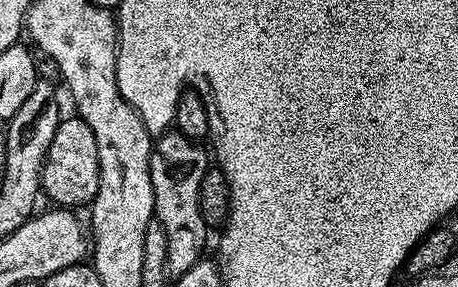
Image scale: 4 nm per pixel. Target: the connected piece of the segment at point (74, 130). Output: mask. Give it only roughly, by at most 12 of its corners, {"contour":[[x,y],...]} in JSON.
{"contour":[[63,118],[41,194],[62,209],[93,204],[100,153],[86,122]]}

